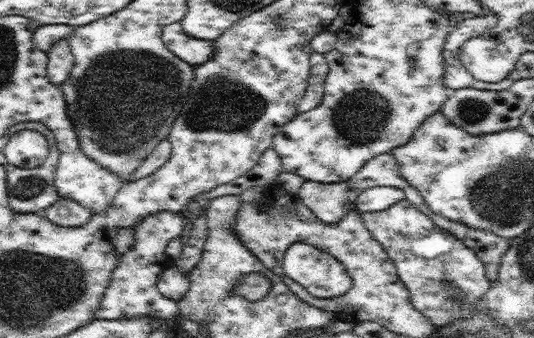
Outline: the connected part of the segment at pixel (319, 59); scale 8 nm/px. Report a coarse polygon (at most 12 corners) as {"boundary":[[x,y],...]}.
{"boundary":[[311,53],[307,91],[297,115],[315,109],[323,99],[329,65],[325,55]]}

